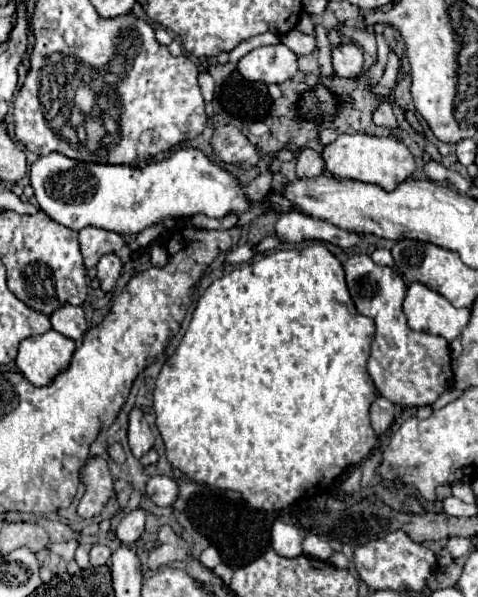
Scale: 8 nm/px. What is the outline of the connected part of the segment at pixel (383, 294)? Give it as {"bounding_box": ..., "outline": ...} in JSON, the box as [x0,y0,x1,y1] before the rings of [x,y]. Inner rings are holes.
{"bounding_box":[344,255,454,407],"outline":[[[350,255],[344,261],[344,271],[356,309],[376,321],[376,337],[368,359],[368,373],[376,389],[400,407],[432,405],[454,381],[448,341],[430,333],[416,333],[406,325],[406,315],[402,313],[406,283],[392,267],[376,265],[368,255]]]}

